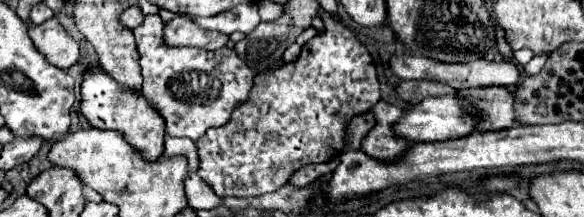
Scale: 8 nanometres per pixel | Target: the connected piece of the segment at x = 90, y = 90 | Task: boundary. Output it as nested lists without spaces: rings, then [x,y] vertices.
[[[90,69],[82,81],[82,115],[88,123],[102,131],[120,131],[124,139],[142,155],[146,161],[158,161],[164,153],[164,121],[148,107],[148,101],[140,95],[120,91],[116,83],[102,71]]]

